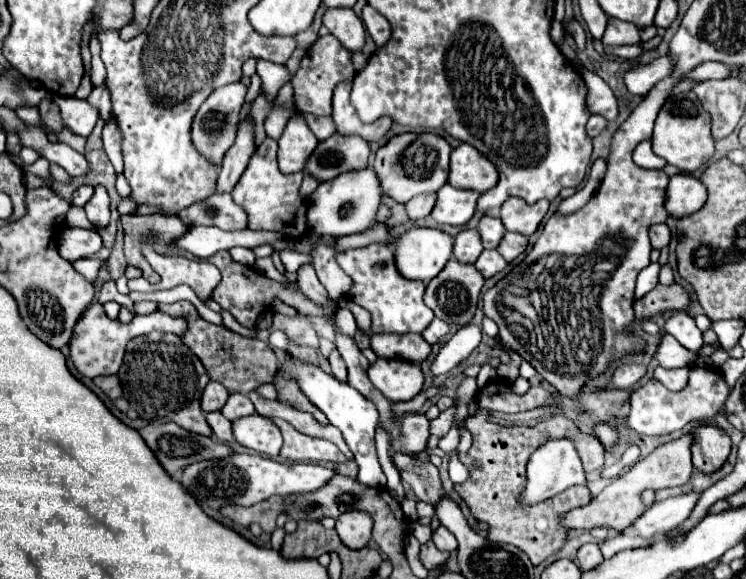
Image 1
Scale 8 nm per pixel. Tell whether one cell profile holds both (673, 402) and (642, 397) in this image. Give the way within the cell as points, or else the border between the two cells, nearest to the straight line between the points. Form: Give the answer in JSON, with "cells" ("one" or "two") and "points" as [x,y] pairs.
{"cells":"one","points":[[661,399]]}

